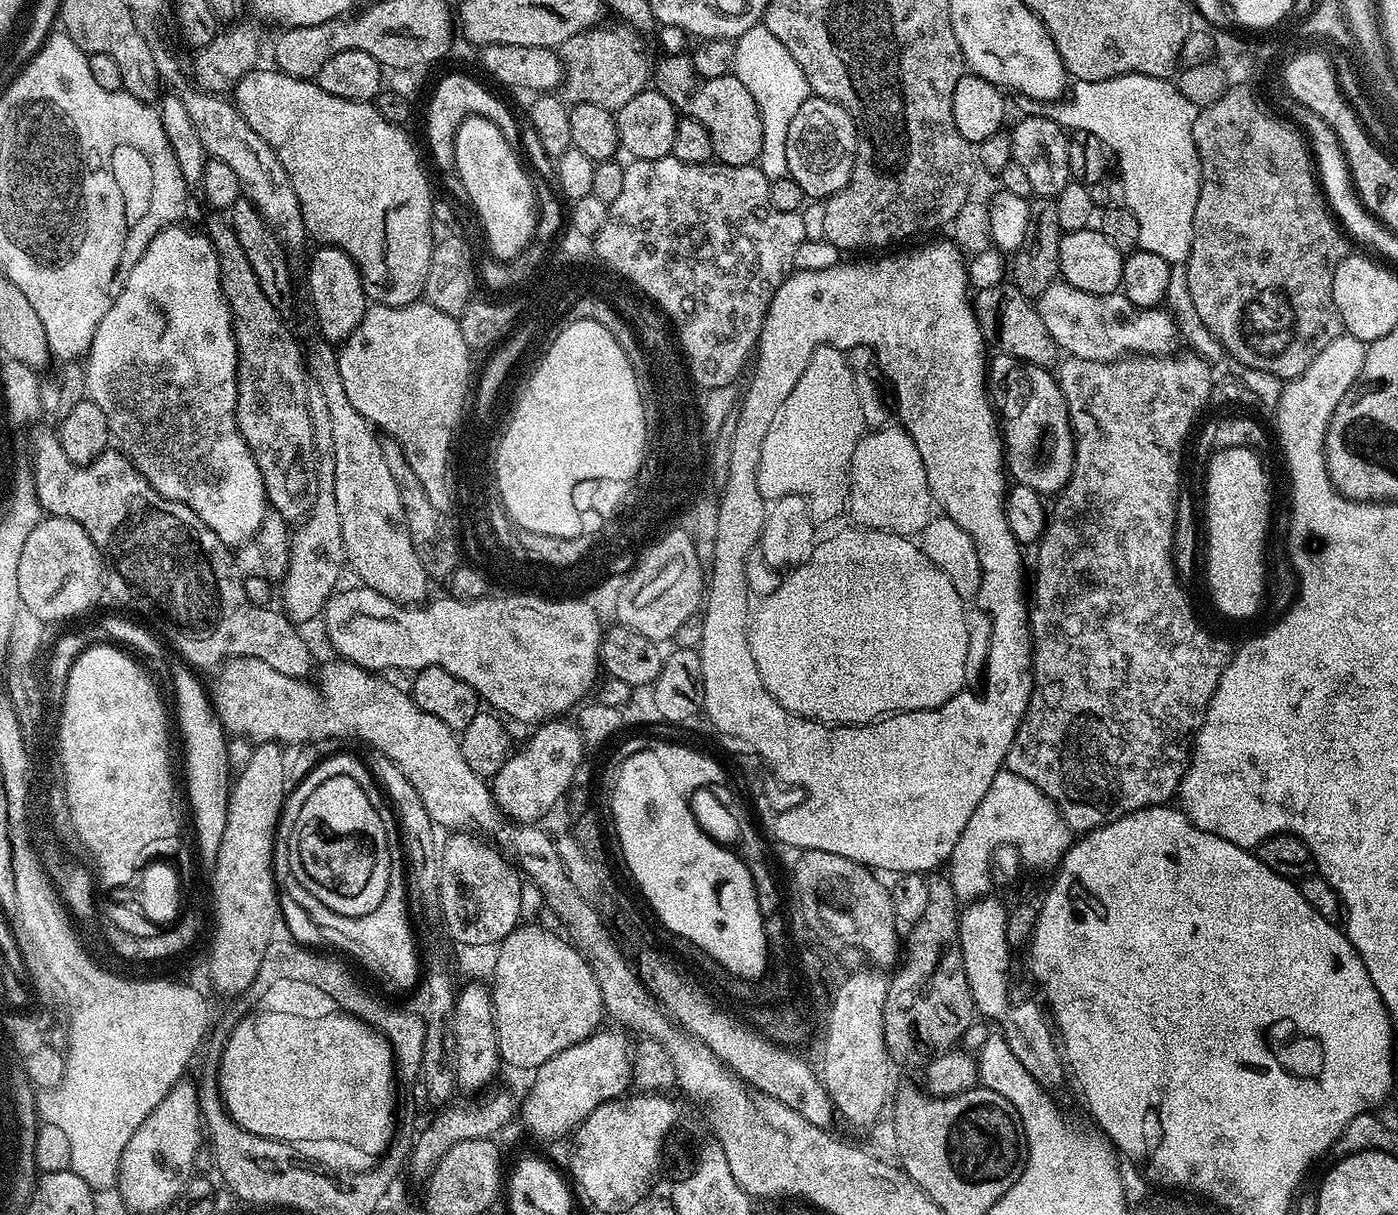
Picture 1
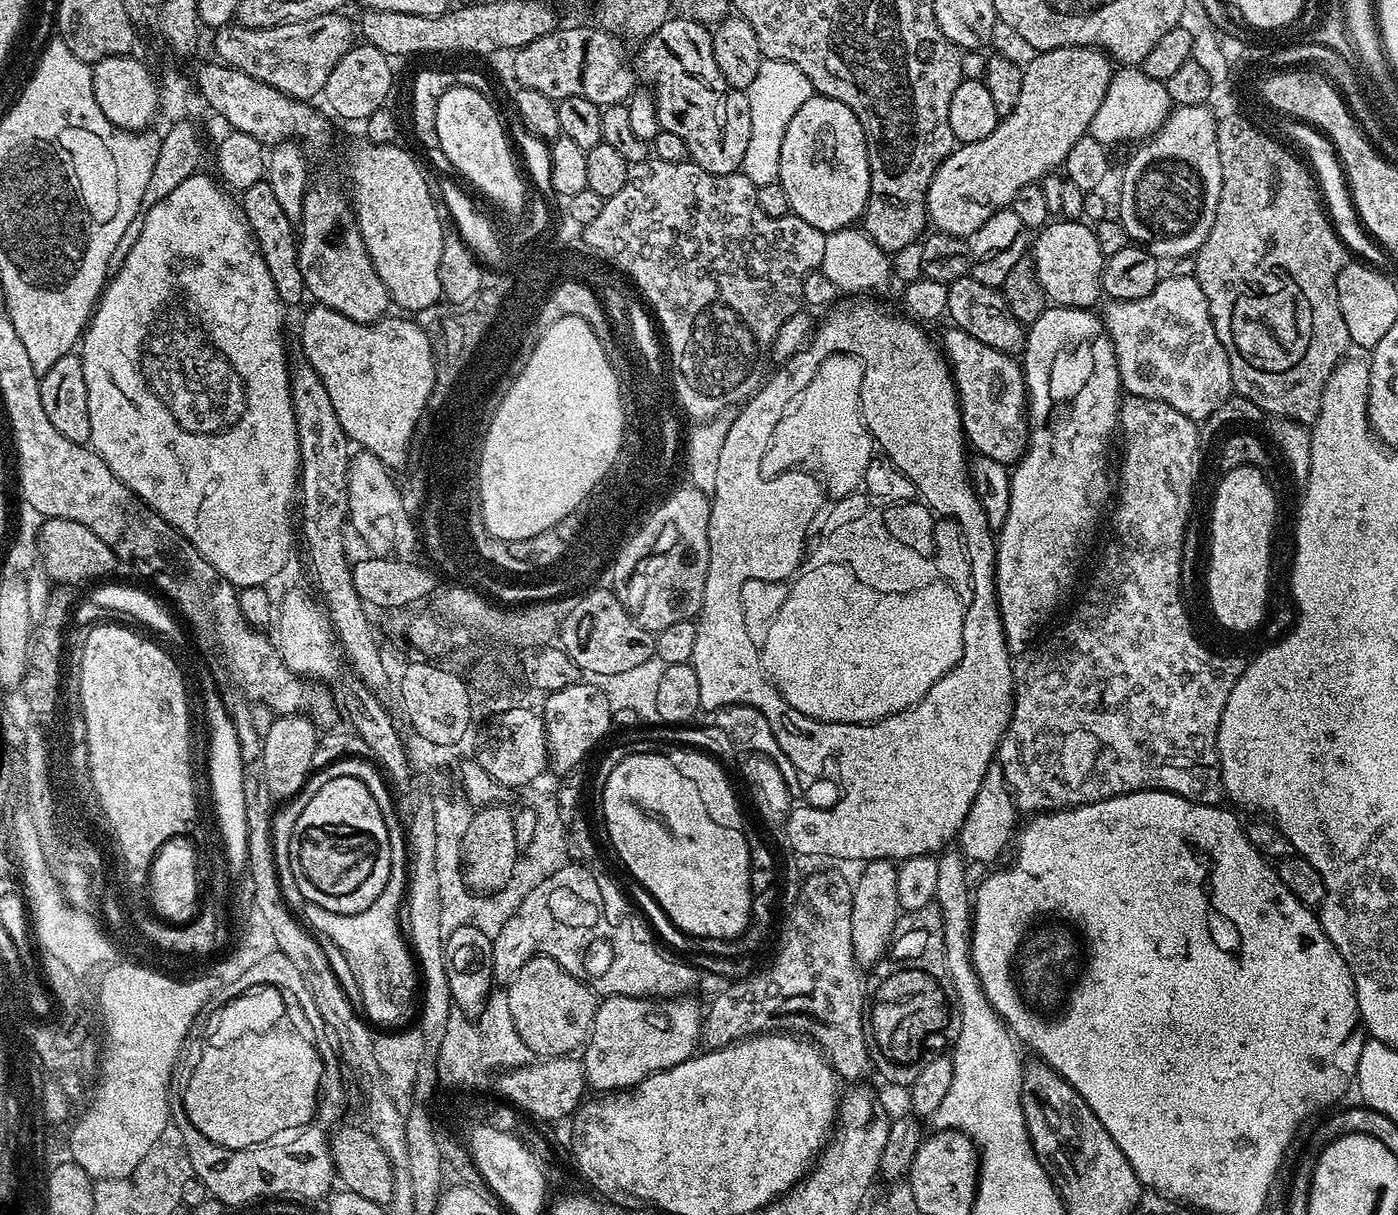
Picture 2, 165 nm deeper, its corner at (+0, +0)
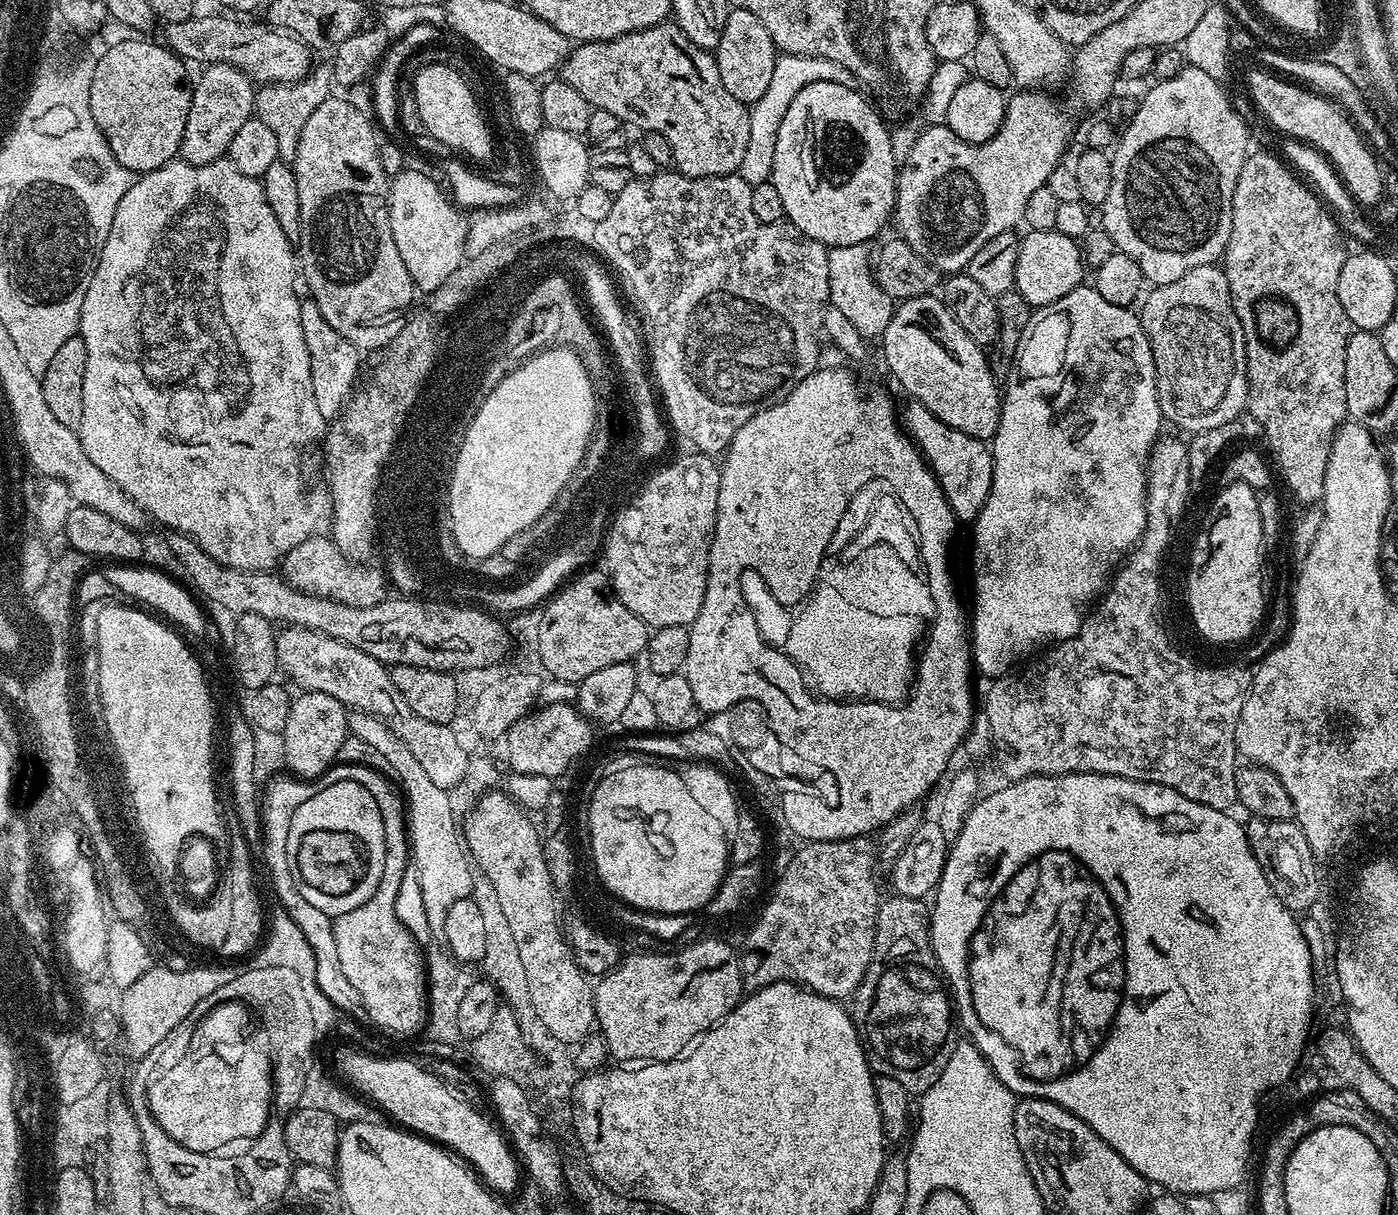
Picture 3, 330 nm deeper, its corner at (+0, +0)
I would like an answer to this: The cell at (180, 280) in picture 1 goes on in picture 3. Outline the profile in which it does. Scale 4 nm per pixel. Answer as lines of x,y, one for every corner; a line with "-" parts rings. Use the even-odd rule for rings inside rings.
181,158
153,172
145,172
133,179
130,190
122,194
122,202
118,202
118,210
114,210
114,226
110,226
110,234
106,238
106,246
102,246
100,257
96,263
94,274
90,278
90,286
86,290
86,298
82,302
80,311
80,326
78,334
86,342
86,378
82,382
82,422
78,429
79,438
90,460
102,470
107,477
112,478
134,502
149,517
152,516
160,524
165,524
165,529
181,532
189,536
198,546
210,554
218,562
238,570
254,570
266,572
276,567
283,561
284,556
298,546
298,542
306,542
306,538
313,535
312,520
304,509
304,476
300,473
300,455
304,448
319,441
326,431
326,422
318,410
318,402
314,402
314,382
310,378
310,350
306,350
306,338
302,338
302,318
300,317
301,297
296,296
296,280
298,284
298,256
294,251
293,241
282,234
282,226
278,226
278,218
274,218
274,210
270,210
270,202
266,202
264,185
255,176
242,174
227,158
210,162
209,165
190,165

